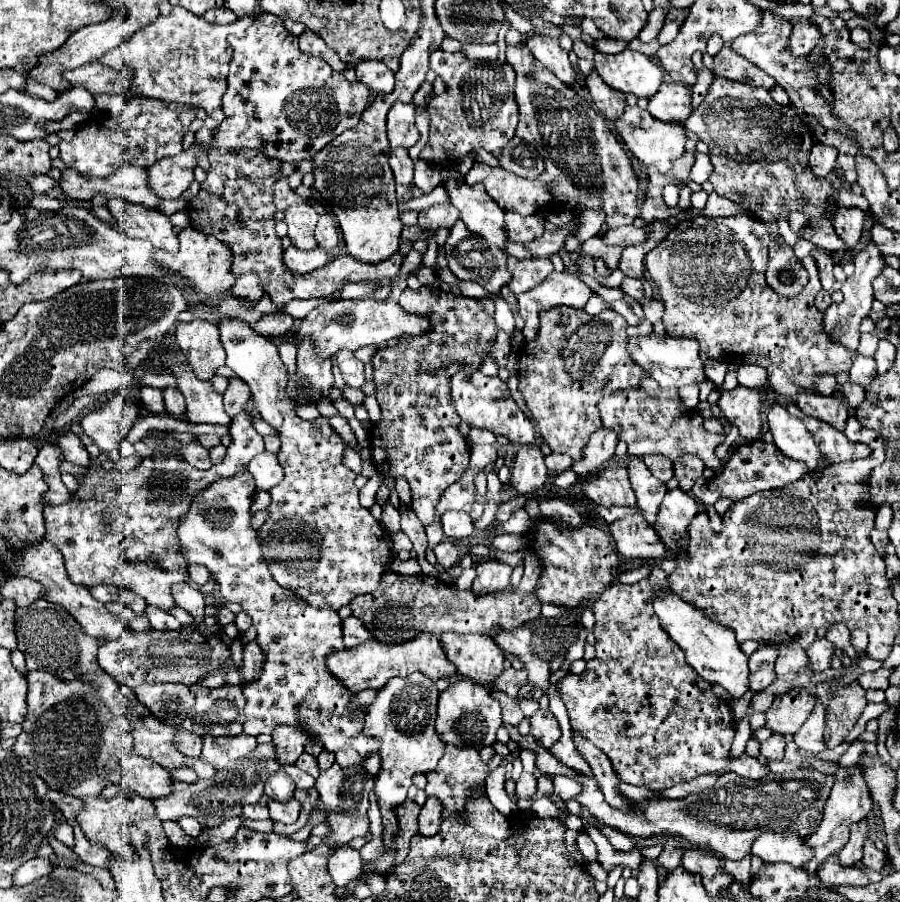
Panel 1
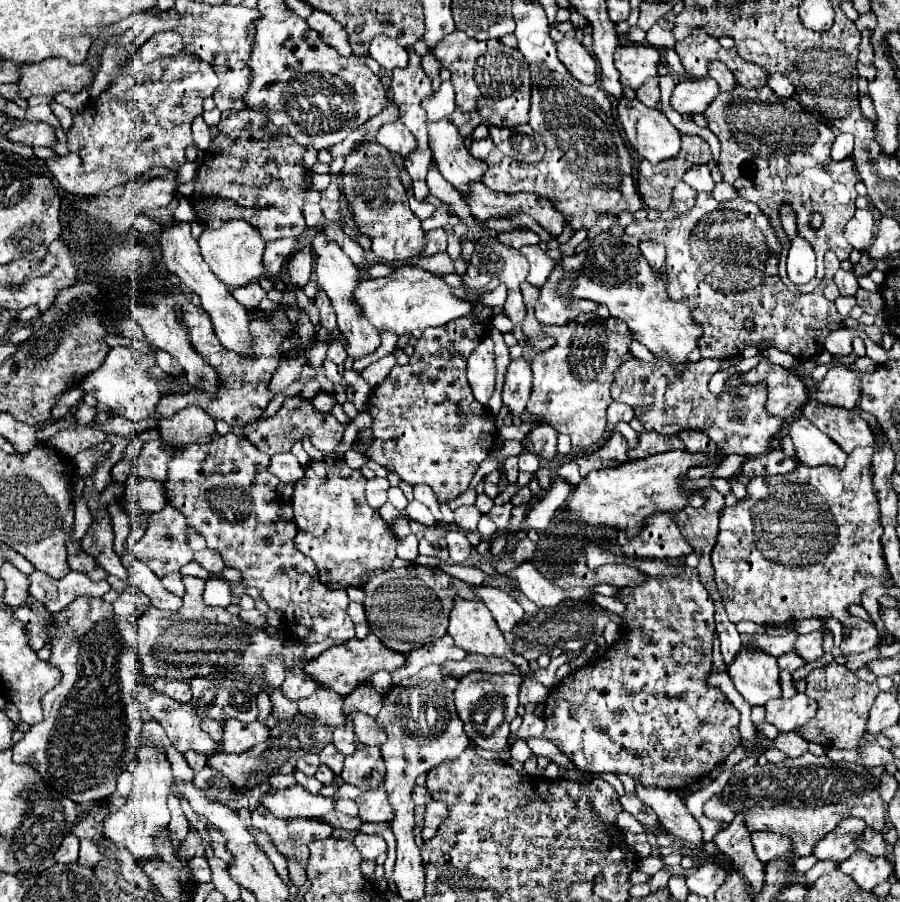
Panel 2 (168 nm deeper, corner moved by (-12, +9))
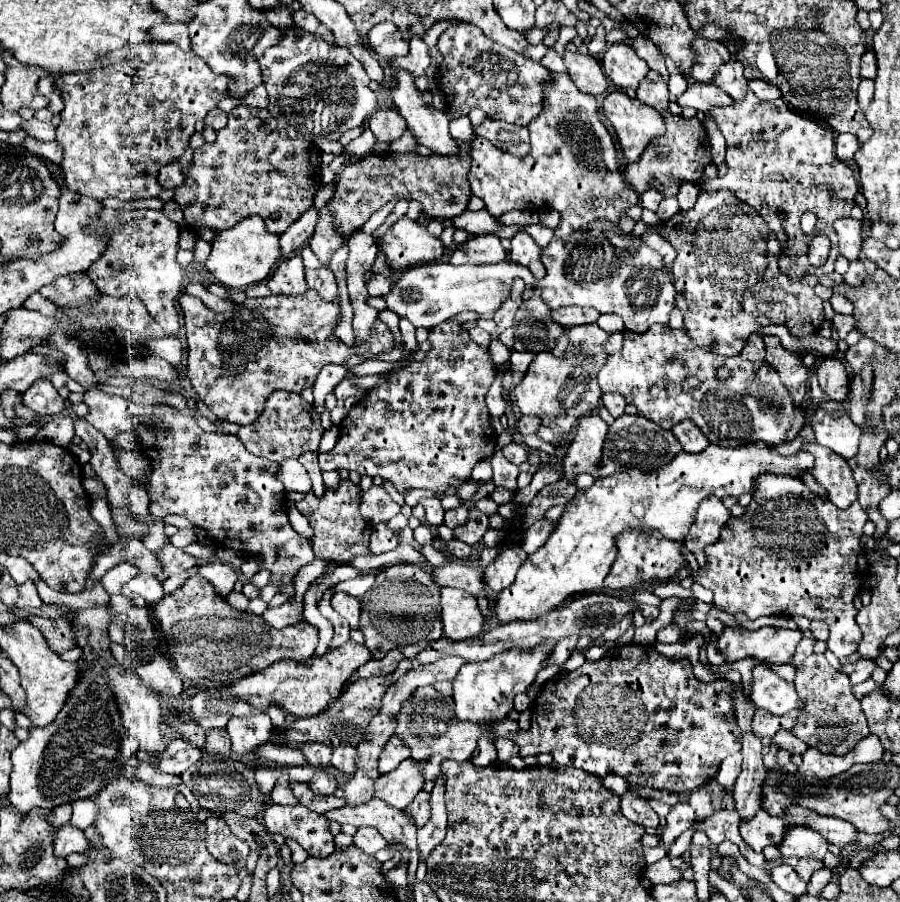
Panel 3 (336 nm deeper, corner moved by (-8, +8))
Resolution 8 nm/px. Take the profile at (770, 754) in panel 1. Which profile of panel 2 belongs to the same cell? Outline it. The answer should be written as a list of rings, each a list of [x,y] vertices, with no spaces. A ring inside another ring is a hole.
[[[779,733],[775,739],[775,747],[779,751],[783,751],[787,757],[799,757],[803,753],[807,753],[809,743],[799,735],[799,733]]]

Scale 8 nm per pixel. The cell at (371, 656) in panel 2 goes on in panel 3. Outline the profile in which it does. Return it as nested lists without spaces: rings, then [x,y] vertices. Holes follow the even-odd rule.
[[[349,640],[347,644],[327,650],[323,656],[313,656],[307,662],[275,662],[275,666],[263,670],[261,674],[253,674],[239,682],[233,682],[231,686],[227,686],[227,692],[245,698],[253,708],[261,712],[273,704],[273,706],[283,706],[285,710],[301,718],[315,716],[341,694],[341,688],[345,686],[349,676],[371,658],[373,654],[365,644]]]

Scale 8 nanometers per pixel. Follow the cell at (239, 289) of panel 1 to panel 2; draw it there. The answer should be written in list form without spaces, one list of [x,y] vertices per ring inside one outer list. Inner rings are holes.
[[[297,237],[295,239],[283,239],[283,241],[271,241],[267,243],[265,255],[263,255],[263,265],[265,265],[265,275],[273,277],[281,271],[283,263],[287,261],[289,255],[293,255],[297,249]]]

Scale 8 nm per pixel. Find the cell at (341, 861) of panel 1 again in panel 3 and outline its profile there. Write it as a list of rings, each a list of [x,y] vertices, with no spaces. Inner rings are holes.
[[[359,828],[357,834],[353,836],[353,844],[363,850],[365,854],[375,854],[383,848],[387,848],[387,840],[375,830],[375,828]]]

